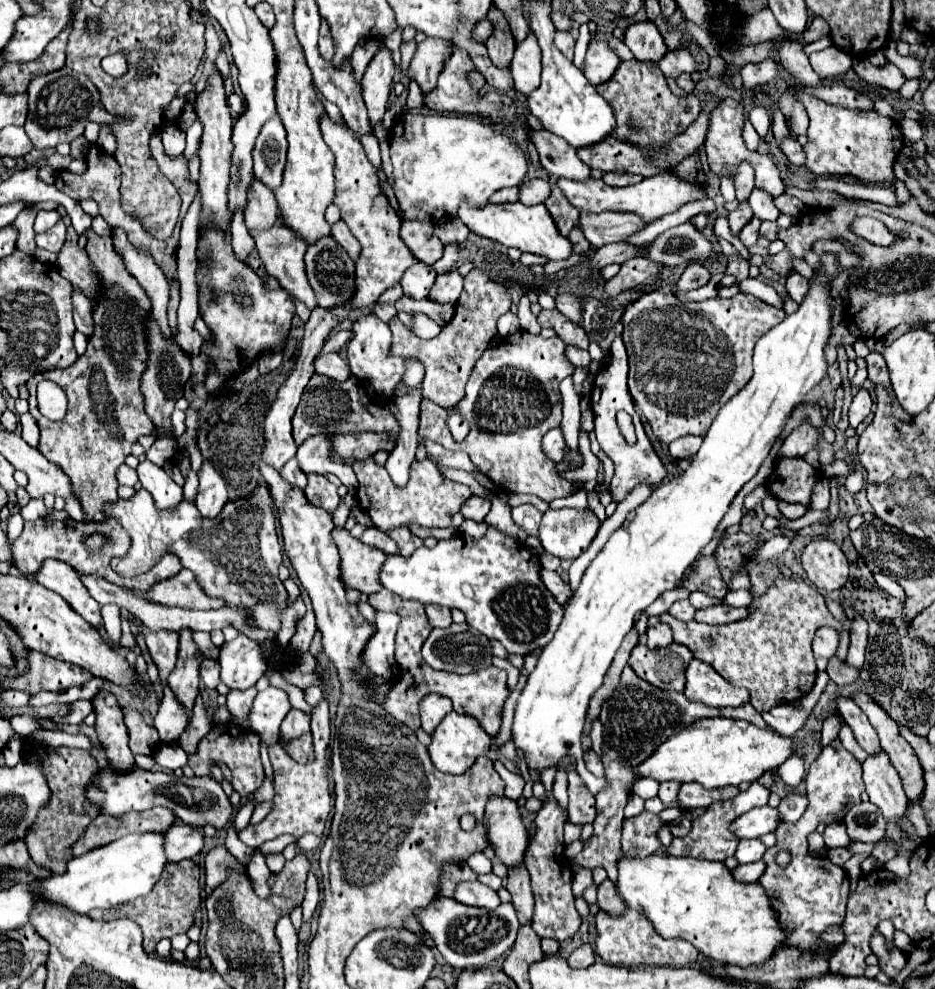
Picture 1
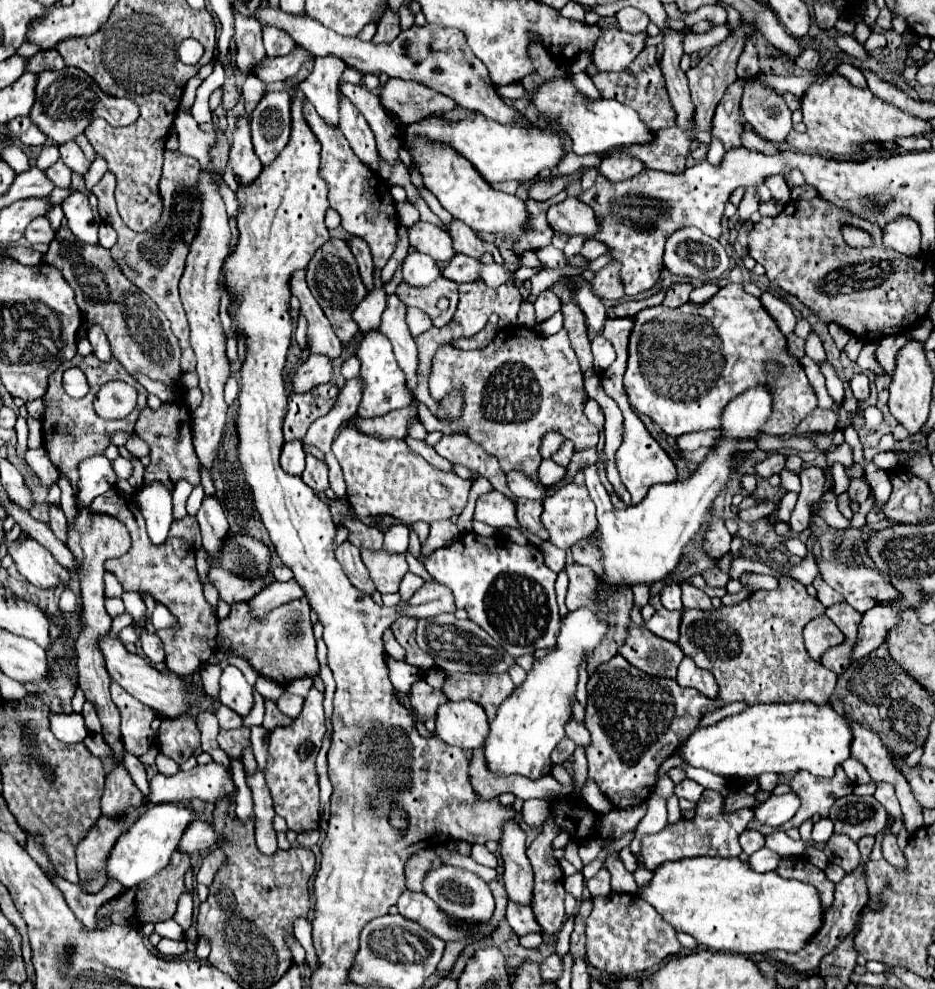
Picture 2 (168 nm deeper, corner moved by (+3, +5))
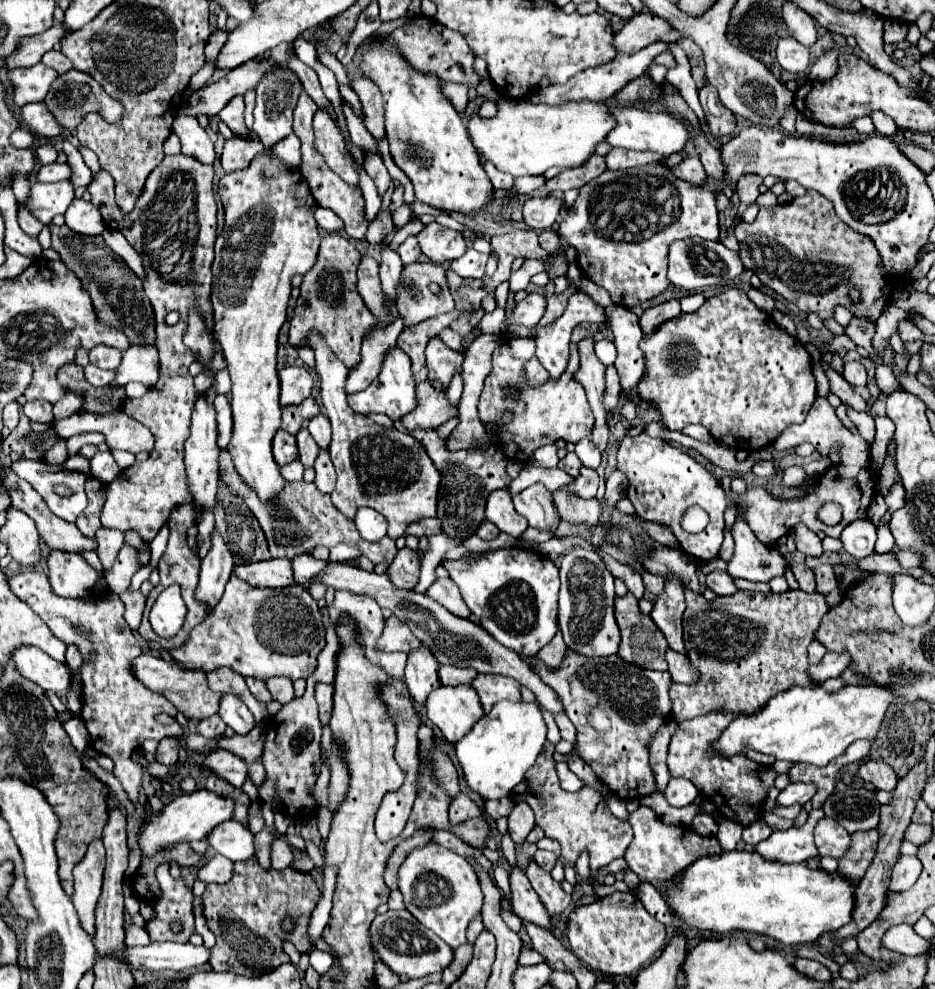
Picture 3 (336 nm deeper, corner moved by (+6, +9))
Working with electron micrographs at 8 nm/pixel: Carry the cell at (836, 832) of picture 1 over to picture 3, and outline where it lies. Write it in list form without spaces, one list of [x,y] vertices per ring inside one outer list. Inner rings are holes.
[[[813,809],[803,827],[775,831],[769,835],[769,839],[757,843],[755,851],[765,861],[777,863],[801,863],[809,857],[817,857],[817,849],[813,845],[813,829],[819,819],[823,819],[823,811]]]

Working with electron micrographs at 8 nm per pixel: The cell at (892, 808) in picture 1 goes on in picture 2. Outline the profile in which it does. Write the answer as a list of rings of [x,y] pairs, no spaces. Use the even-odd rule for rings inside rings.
[[[886,829],[884,841],[882,841],[882,855],[884,855],[884,859],[886,859],[896,871],[902,871],[902,869],[906,867],[904,853],[902,853],[902,849],[898,847],[896,837],[890,833],[890,829]]]

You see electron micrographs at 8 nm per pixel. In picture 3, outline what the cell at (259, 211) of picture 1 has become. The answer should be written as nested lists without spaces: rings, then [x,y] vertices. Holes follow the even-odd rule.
[[[233,97],[225,105],[225,109],[221,109],[219,119],[233,131],[233,135],[241,139],[253,139],[251,131],[245,127],[245,121],[243,121],[243,97]]]

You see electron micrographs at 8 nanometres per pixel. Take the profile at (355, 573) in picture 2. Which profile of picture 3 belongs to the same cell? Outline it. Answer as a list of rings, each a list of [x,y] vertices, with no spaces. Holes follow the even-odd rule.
[[[327,561],[325,569],[319,571],[309,581],[309,587],[313,583],[323,583],[325,587],[345,589],[349,593],[359,593],[359,595],[373,597],[381,607],[391,609],[395,613],[395,617],[405,621],[409,625],[409,629],[413,631],[413,635],[437,657],[439,663],[455,665],[455,667],[471,667],[477,673],[499,673],[499,675],[513,677],[521,685],[525,685],[527,689],[531,689],[535,693],[537,701],[541,703],[541,707],[545,711],[549,711],[553,715],[565,713],[557,693],[553,693],[553,689],[549,689],[549,685],[545,685],[541,681],[541,677],[537,677],[537,673],[533,673],[533,669],[529,665],[525,665],[525,661],[515,651],[511,651],[511,649],[503,647],[499,641],[495,641],[481,625],[473,623],[471,619],[463,619],[463,617],[457,617],[457,615],[449,613],[443,605],[435,603],[427,595],[405,591],[405,589],[395,589],[385,573],[383,575],[379,575],[375,571],[367,573],[367,571],[361,571],[361,569],[357,569],[357,567],[349,565],[349,563]]]

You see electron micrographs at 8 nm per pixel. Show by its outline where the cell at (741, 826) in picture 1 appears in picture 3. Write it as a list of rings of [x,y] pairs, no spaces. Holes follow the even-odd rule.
[[[789,783],[777,797],[777,805],[789,807],[789,805],[803,805],[815,795],[815,785],[811,783]]]

